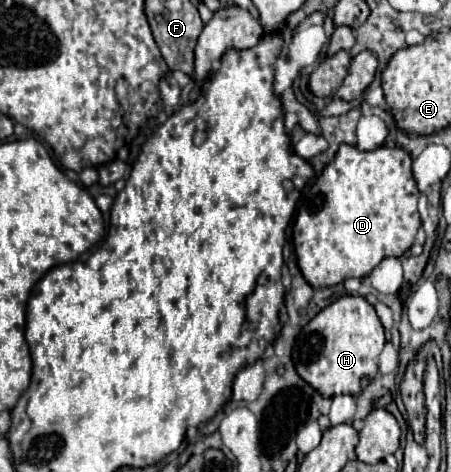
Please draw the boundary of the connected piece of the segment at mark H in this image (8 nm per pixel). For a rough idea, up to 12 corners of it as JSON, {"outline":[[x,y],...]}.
{"outline":[[342,296],[294,344],[296,372],[324,398],[360,394],[384,326]]}

